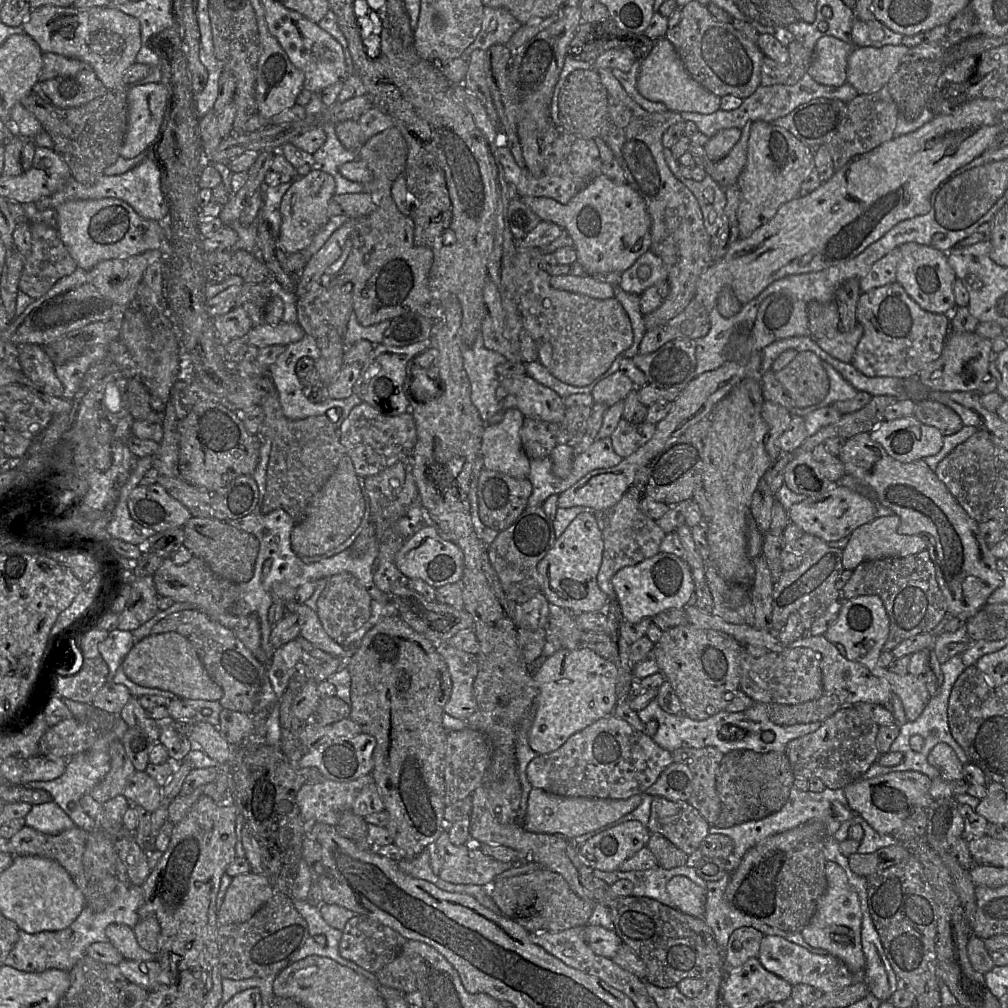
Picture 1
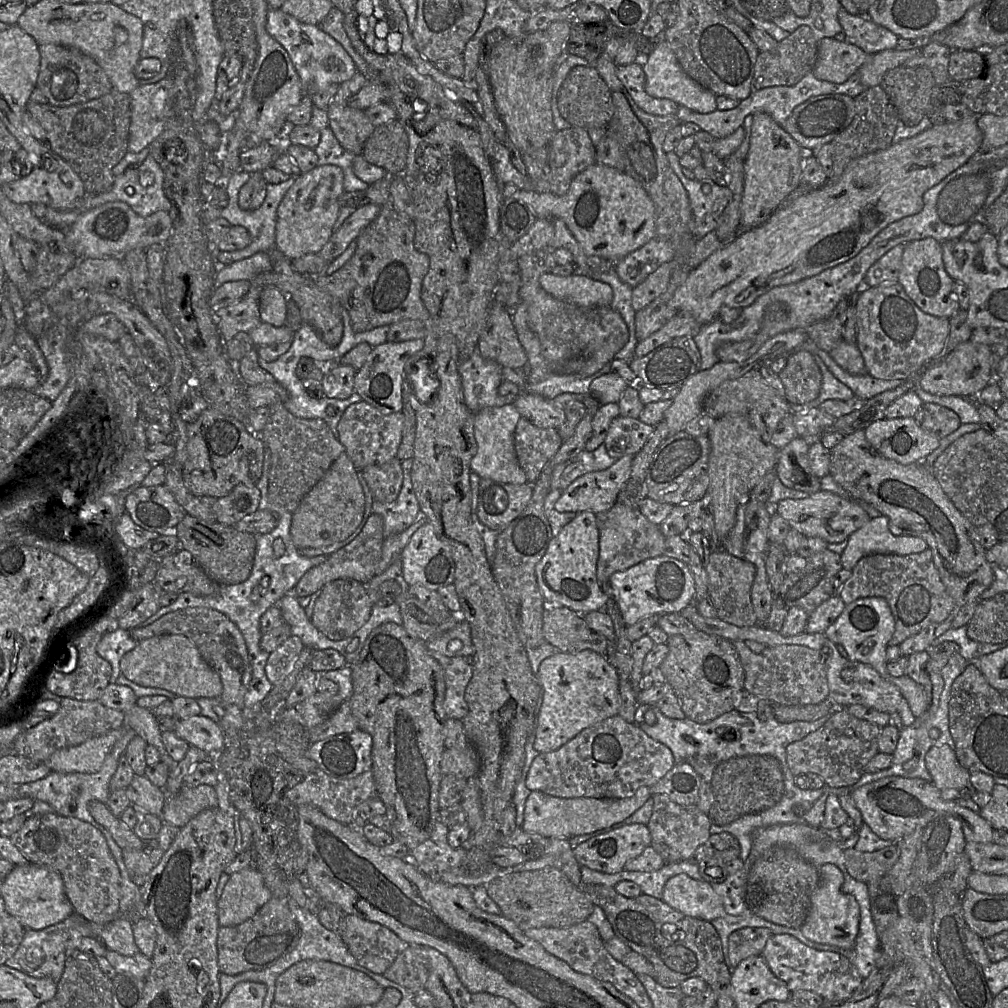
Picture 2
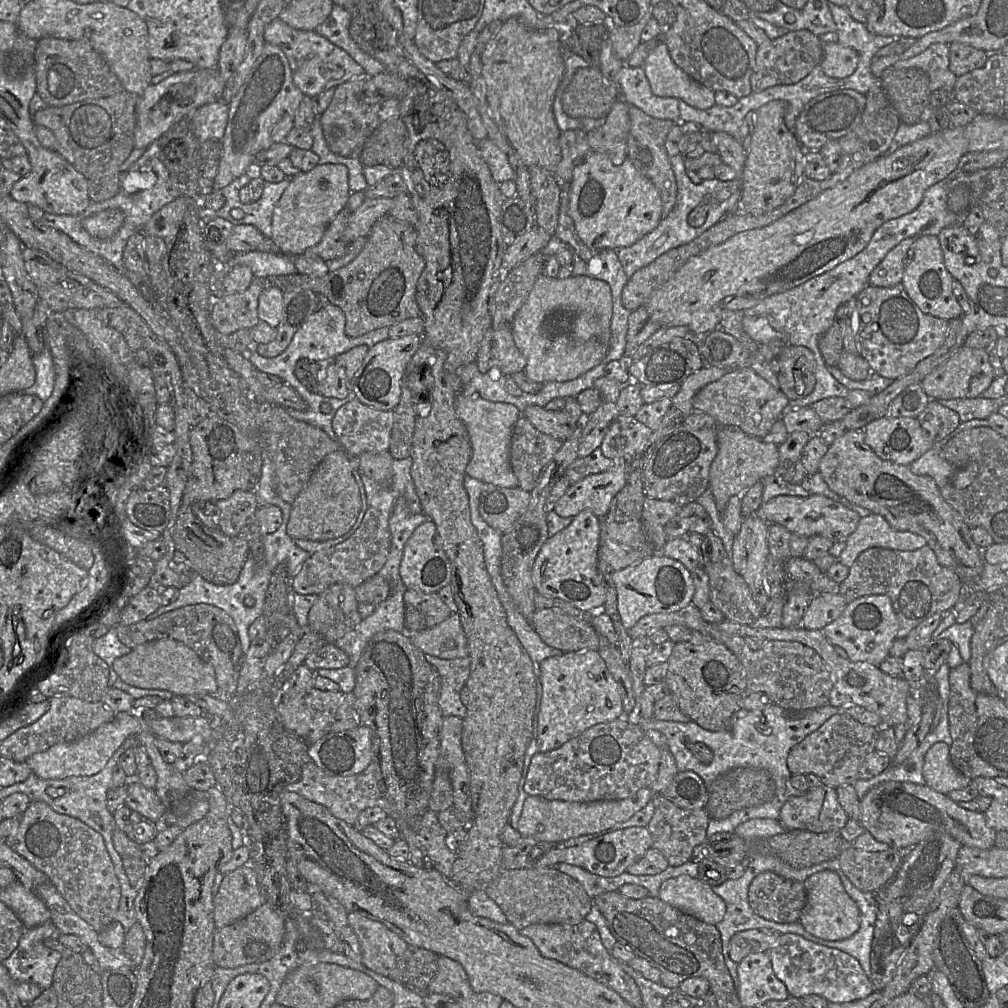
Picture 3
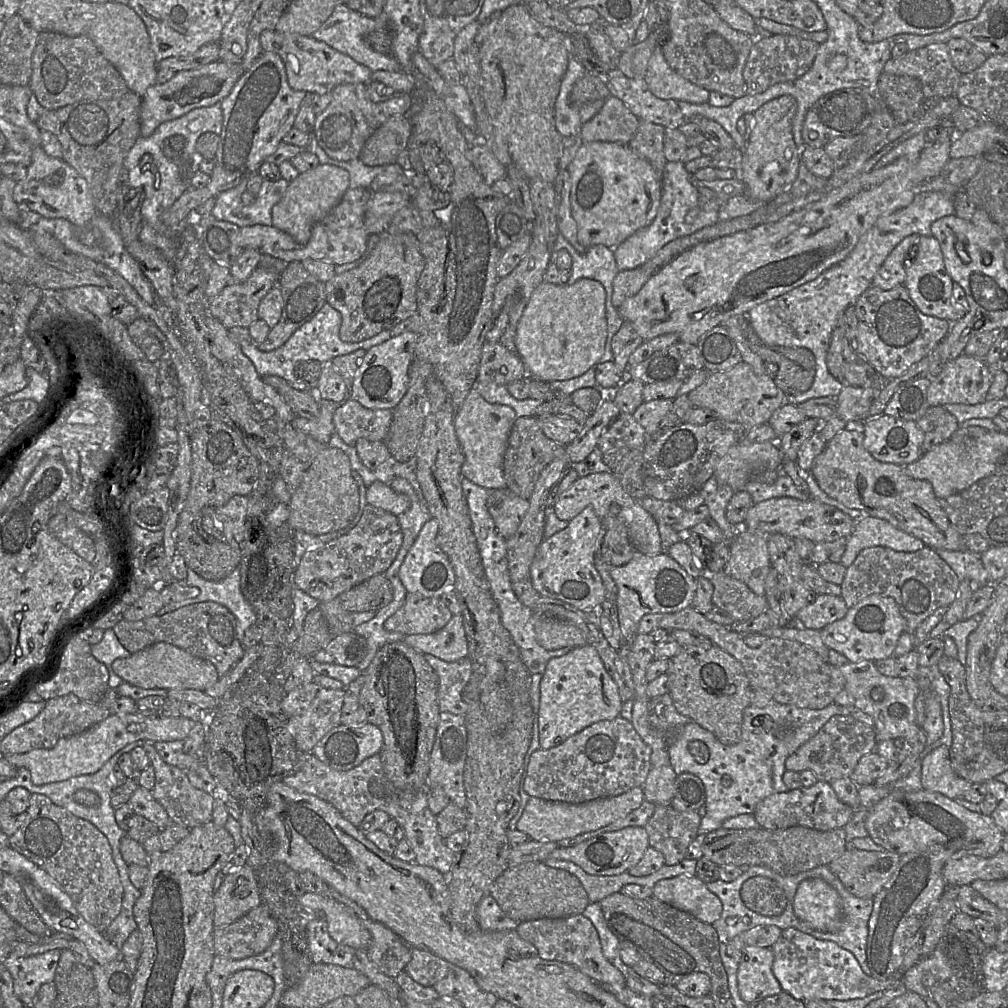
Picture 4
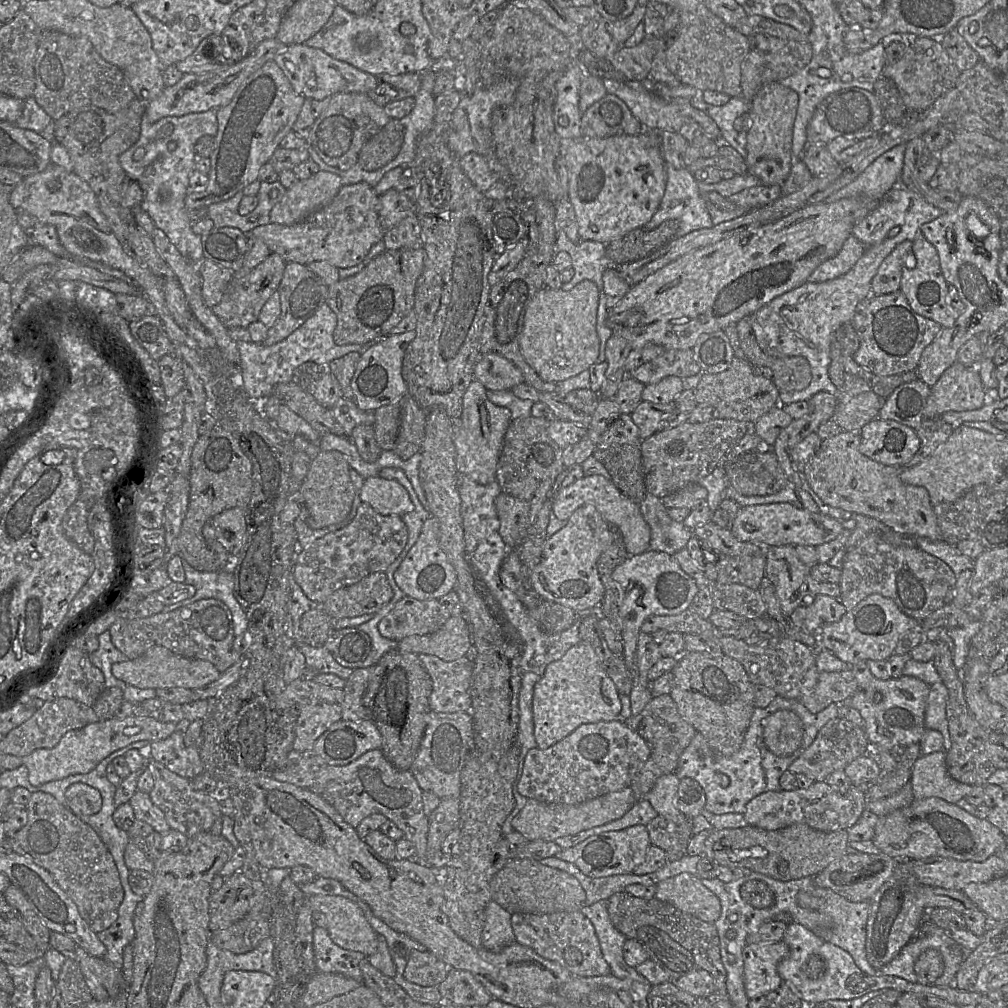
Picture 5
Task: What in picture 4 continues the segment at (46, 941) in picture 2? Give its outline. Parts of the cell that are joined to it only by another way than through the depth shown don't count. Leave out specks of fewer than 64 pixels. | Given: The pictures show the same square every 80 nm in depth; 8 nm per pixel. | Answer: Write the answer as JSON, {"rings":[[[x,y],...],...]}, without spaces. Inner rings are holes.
{"rings":[[[54,949],[30,957],[9,955],[2,965],[13,978],[14,993],[25,1006],[32,1006],[40,987],[53,982],[61,950]]]}

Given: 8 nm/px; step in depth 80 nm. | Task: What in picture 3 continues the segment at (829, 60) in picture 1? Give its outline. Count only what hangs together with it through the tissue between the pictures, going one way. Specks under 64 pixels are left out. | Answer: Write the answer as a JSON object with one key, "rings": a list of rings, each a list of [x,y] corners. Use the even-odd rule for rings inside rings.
{"rings":[[[837,42],[823,43],[822,71],[832,78],[846,78],[852,75],[858,65],[857,52]]]}

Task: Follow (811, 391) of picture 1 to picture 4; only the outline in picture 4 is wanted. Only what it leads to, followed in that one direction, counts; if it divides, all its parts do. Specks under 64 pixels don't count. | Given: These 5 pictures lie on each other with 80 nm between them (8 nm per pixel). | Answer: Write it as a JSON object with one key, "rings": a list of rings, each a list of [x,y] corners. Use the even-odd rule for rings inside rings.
{"rings":[[[748,318],[746,337],[750,349],[765,363],[774,363],[778,366],[773,380],[785,395],[798,395],[811,387],[815,377],[816,362],[810,350],[802,347],[771,346],[764,343],[754,332]]]}

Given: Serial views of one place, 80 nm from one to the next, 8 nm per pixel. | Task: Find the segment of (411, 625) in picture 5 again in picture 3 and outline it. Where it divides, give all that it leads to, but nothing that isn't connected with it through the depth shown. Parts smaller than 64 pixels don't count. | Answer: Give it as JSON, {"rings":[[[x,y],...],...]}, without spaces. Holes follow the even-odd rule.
{"rings":[[[407,589],[404,594],[405,606],[412,606],[425,617],[426,628],[432,628],[445,621],[452,614],[438,593],[424,593]]]}

